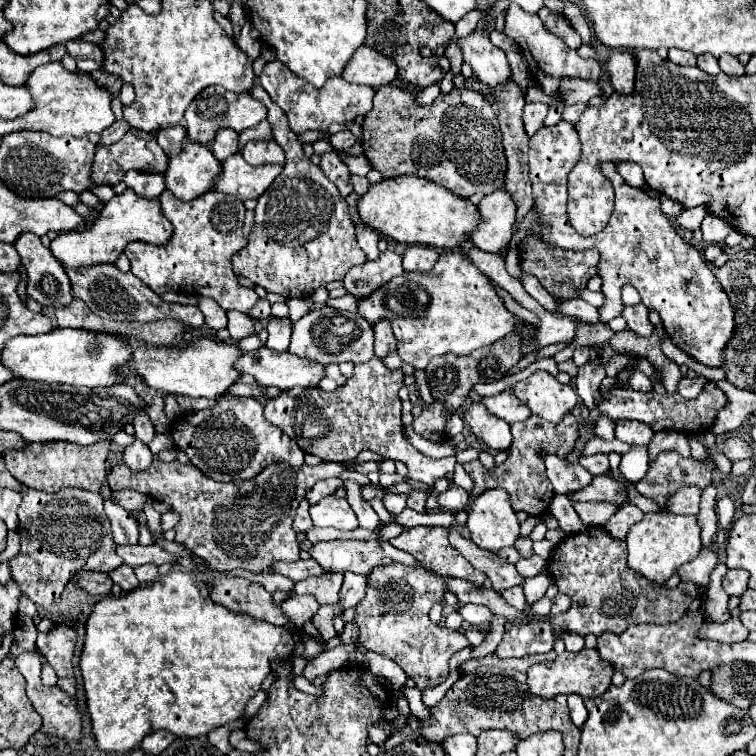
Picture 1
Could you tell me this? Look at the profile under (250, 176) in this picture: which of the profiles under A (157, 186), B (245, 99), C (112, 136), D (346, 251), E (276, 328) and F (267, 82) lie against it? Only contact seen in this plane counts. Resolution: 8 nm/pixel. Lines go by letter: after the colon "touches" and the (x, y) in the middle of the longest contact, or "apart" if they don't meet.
A: apart
B: apart
C: apart
D: touches (270, 183)
E: apart
F: apart

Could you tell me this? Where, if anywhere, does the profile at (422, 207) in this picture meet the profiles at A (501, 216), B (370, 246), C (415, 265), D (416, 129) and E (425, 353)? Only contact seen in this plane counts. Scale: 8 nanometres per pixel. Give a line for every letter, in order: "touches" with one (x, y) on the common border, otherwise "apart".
A: touches (478, 221)
B: touches (373, 229)
C: touches (425, 245)
D: touches (429, 181)
E: touches (449, 249)

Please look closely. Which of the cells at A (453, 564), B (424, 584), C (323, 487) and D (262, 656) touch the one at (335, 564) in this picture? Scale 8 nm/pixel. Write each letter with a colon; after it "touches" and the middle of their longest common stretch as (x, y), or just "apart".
A: touches (408, 552)
B: touches (396, 562)
C: apart
D: apart

